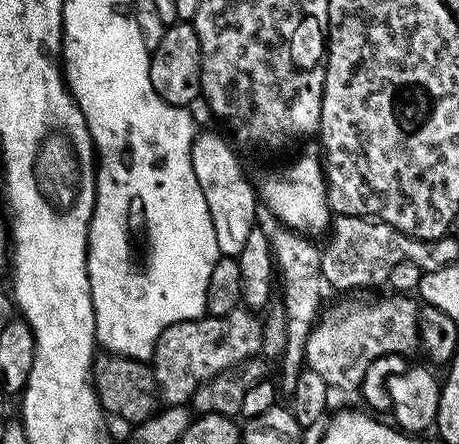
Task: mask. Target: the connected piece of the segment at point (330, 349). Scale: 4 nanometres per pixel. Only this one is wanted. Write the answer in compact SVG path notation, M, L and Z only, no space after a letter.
M391 295L376 301L373 305L364 305L361 309L332 309L323 314L312 328L312 334L304 348L304 360L307 368L318 371L322 379L326 379L329 390L341 389L344 393L356 393L360 382L366 375L366 367L374 363L379 357L389 357L395 353L409 355L417 351L420 345L419 337L419 313L417 302L408 295Z

